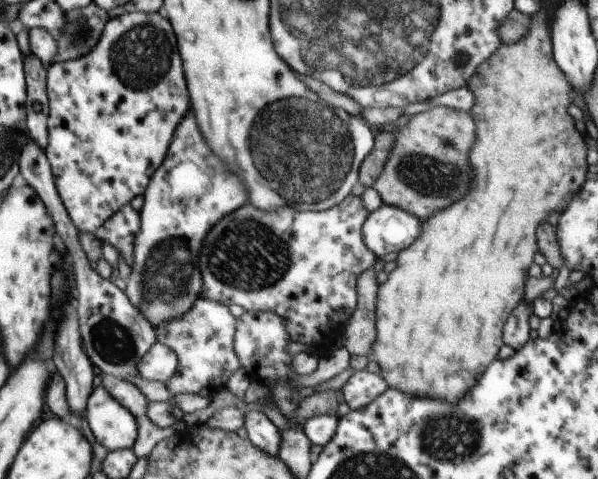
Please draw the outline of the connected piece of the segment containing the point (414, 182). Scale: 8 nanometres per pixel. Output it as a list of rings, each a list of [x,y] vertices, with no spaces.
[[[431,107],[424,113],[410,117],[408,123],[404,127],[400,127],[396,133],[396,141],[390,151],[390,157],[373,188],[382,198],[383,204],[398,207],[398,209],[418,217],[421,221],[426,221],[428,217],[432,217],[440,209],[448,207],[450,203],[460,201],[462,195],[466,195],[470,191],[474,171],[472,171],[472,165],[468,163],[468,153],[474,143],[476,143],[476,127],[468,113],[452,107]]]

